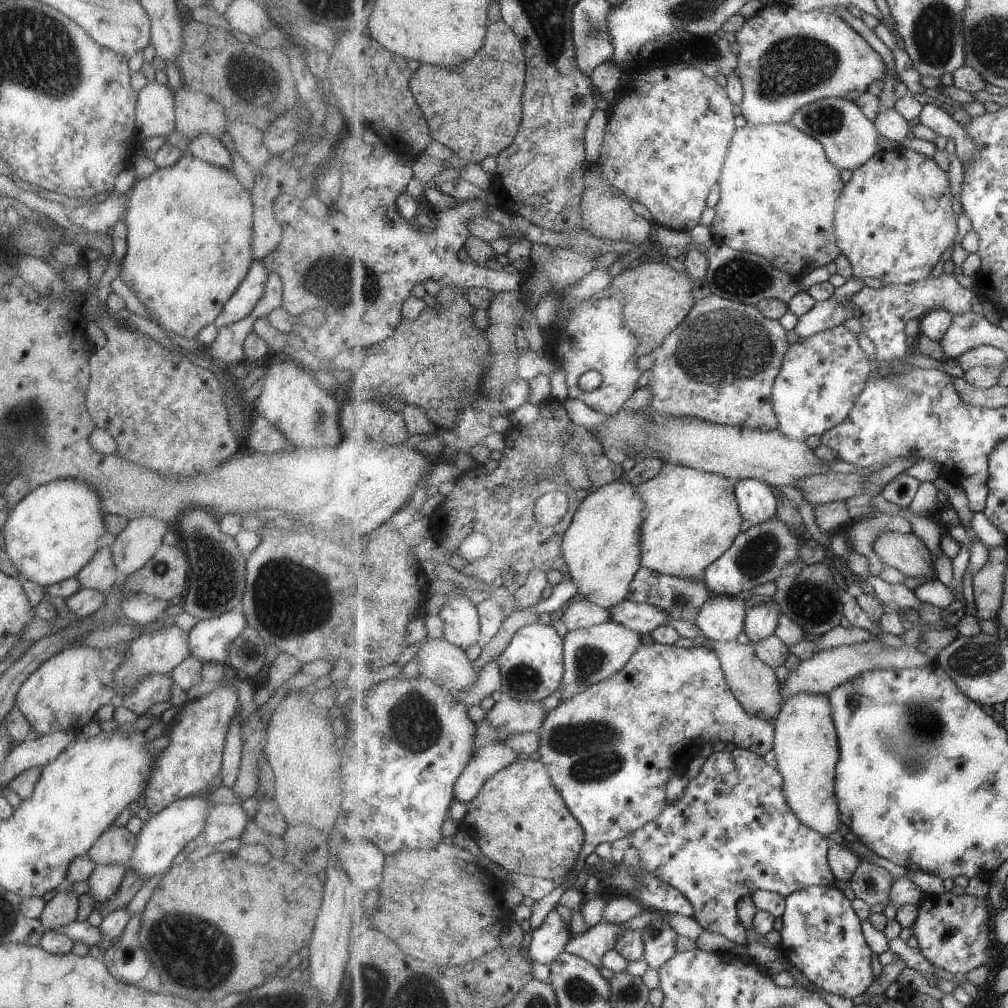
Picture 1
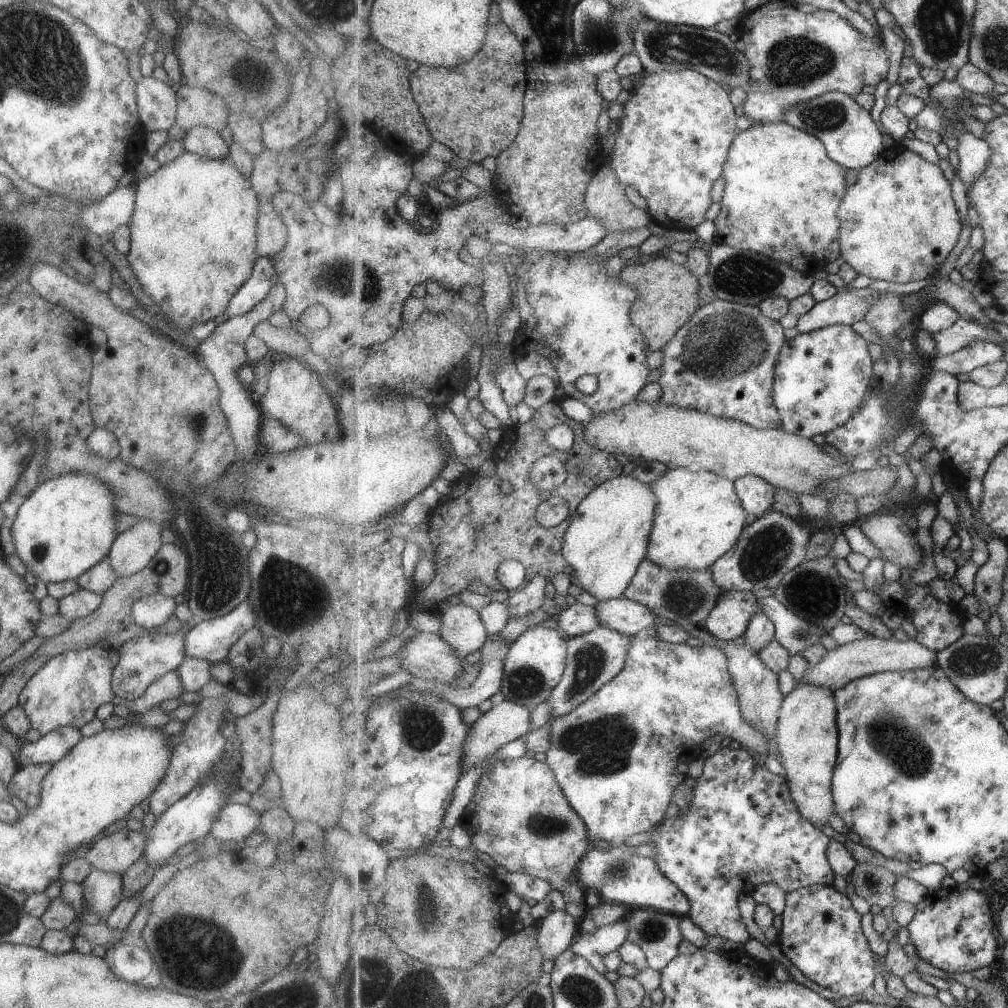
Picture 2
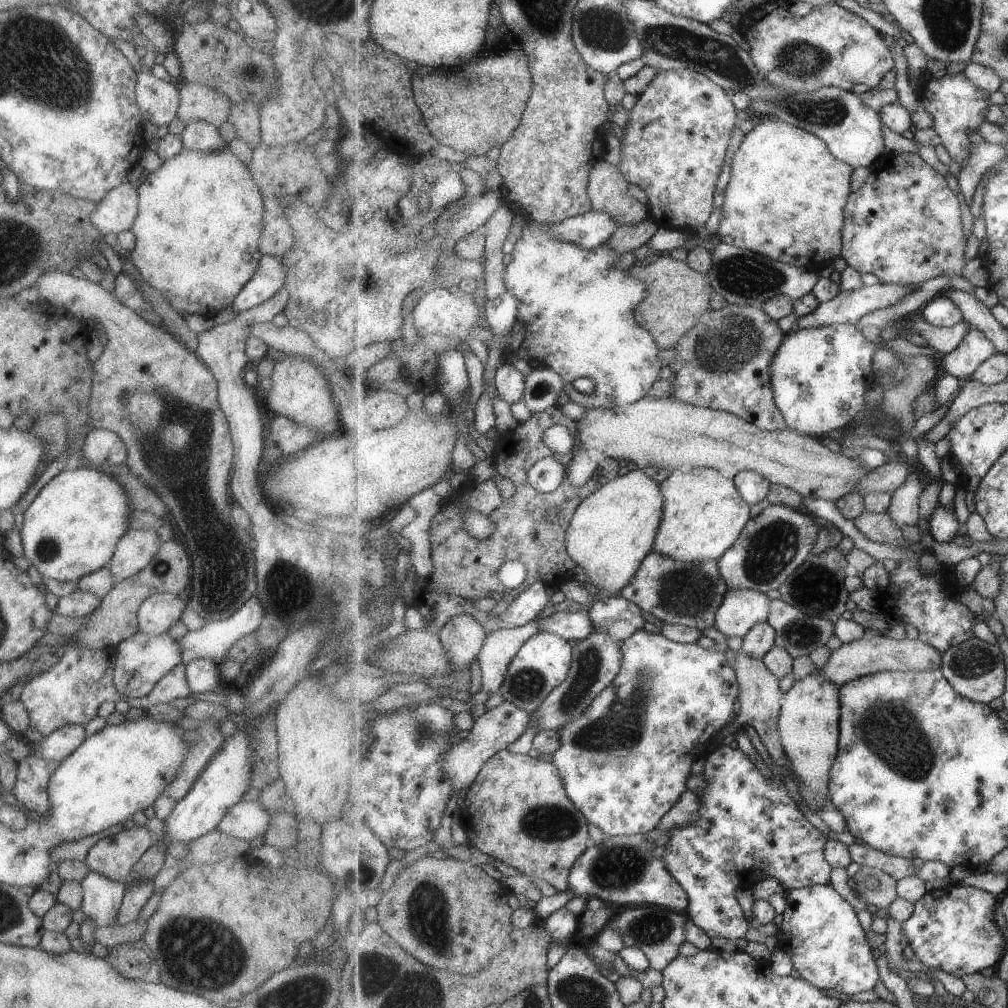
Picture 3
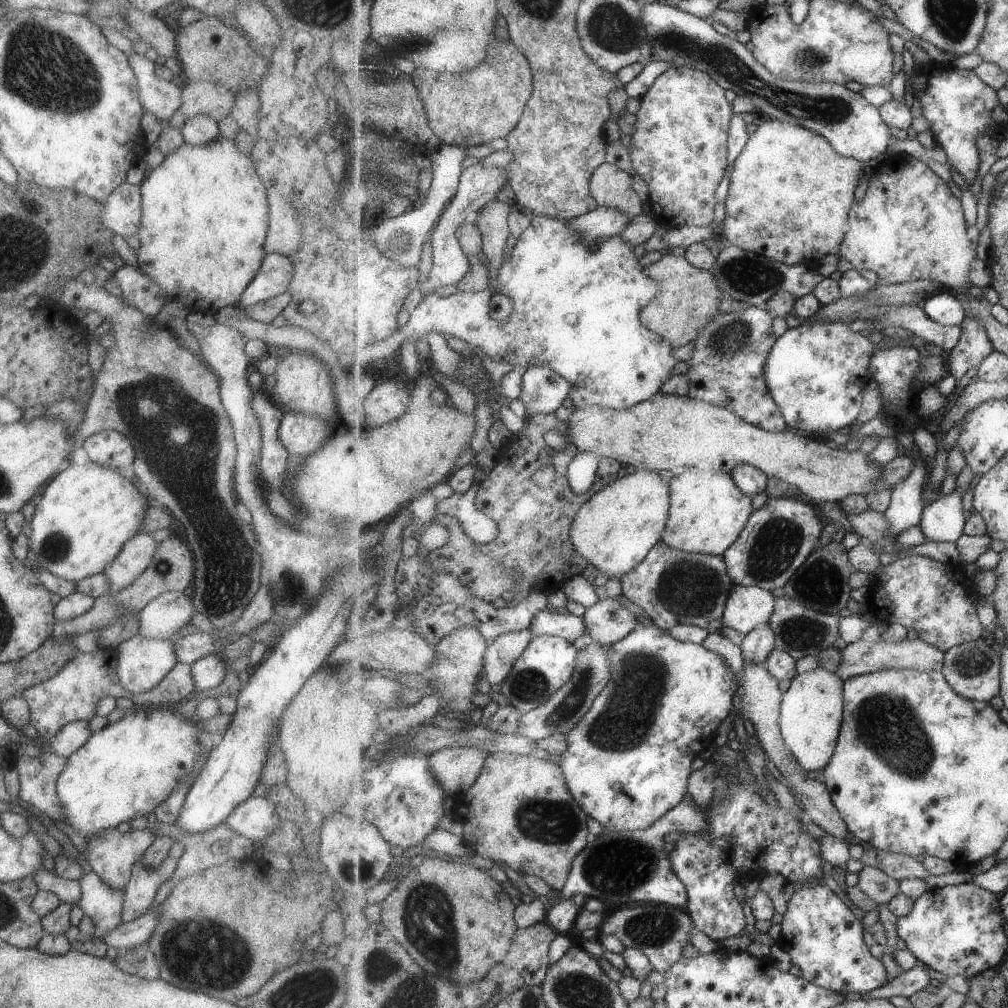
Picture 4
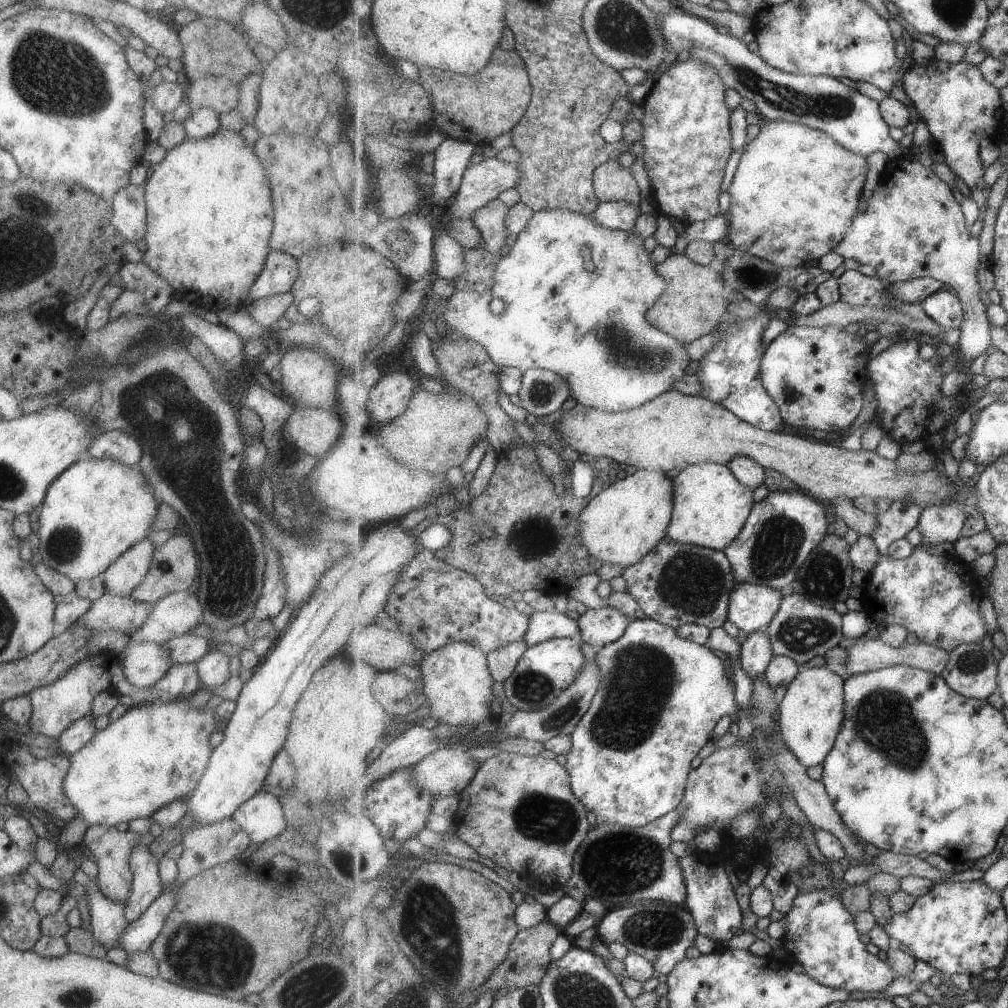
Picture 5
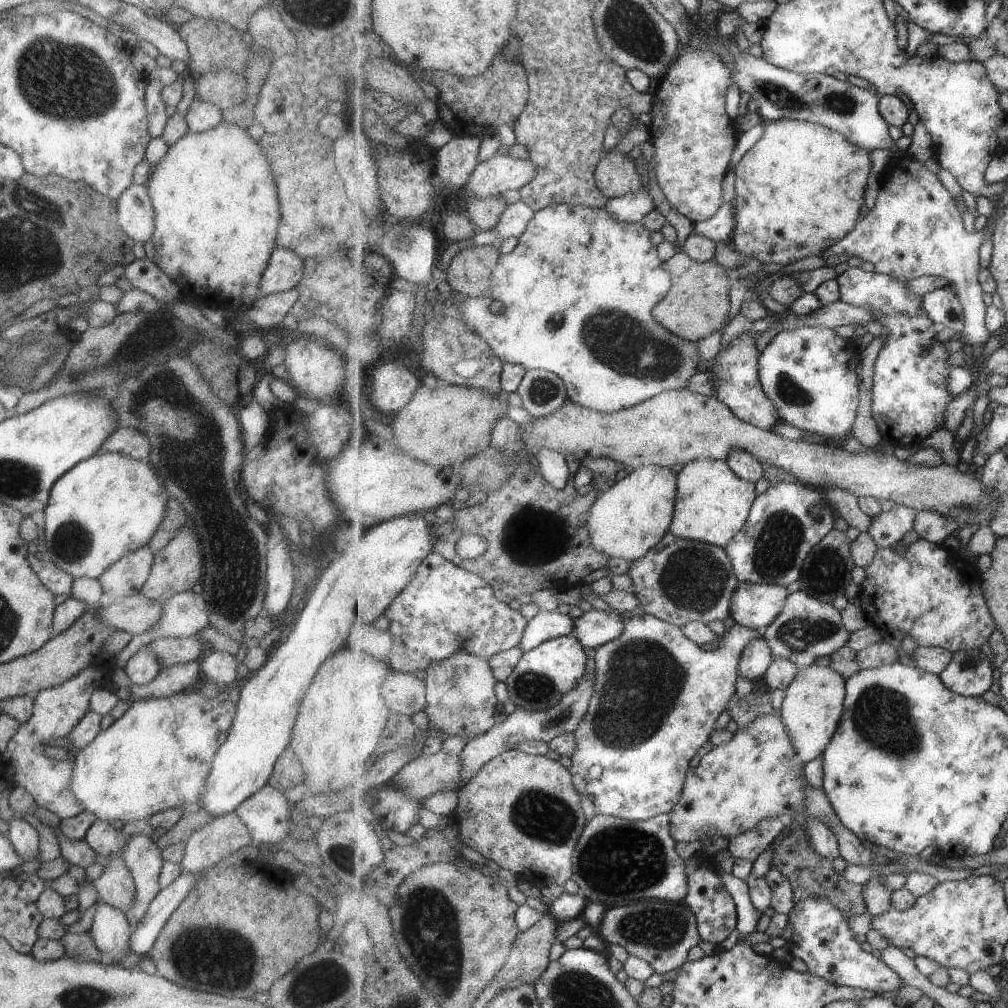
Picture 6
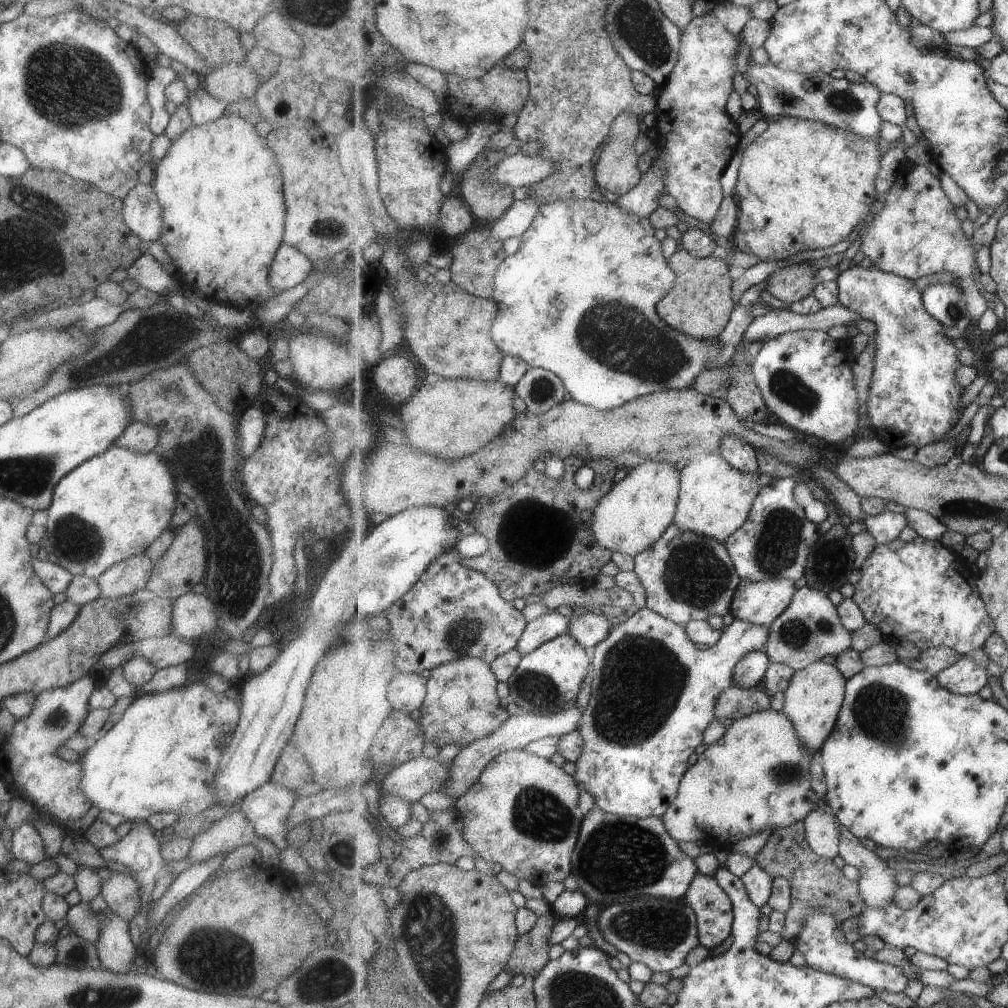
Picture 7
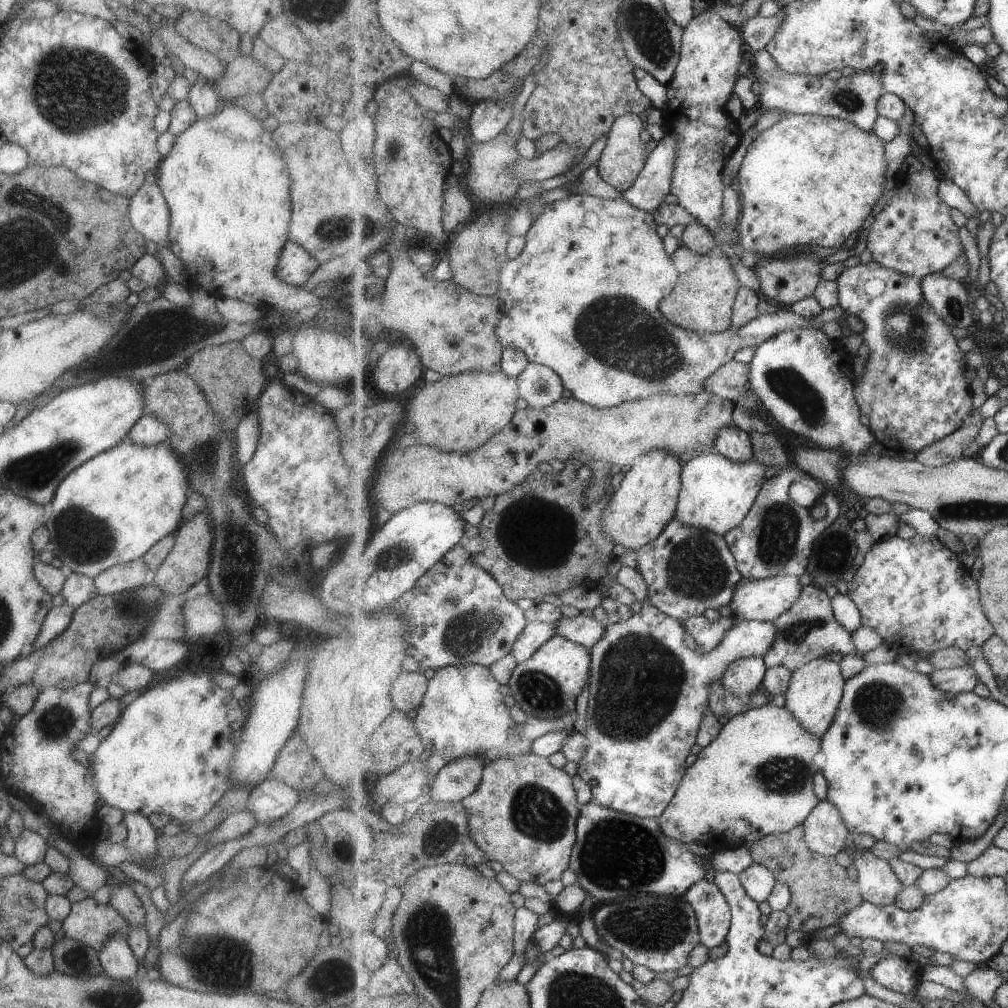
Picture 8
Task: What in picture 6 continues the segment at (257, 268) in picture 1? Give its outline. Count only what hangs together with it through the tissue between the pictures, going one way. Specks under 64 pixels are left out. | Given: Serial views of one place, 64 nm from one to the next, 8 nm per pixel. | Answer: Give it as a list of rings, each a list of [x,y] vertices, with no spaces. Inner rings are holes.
[[[275,247],[261,274],[259,294],[262,297],[295,287],[301,280],[302,268],[302,259],[297,254],[289,248]]]

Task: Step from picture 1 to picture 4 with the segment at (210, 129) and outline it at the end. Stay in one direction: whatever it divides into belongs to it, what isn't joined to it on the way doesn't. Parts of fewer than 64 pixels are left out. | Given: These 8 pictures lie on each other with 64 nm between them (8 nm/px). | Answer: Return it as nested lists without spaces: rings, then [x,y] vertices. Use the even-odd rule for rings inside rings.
[[[190,81],[181,90],[179,110],[185,119],[193,118],[195,114],[207,114],[215,122],[223,120],[231,112],[234,103],[234,93],[210,82]]]

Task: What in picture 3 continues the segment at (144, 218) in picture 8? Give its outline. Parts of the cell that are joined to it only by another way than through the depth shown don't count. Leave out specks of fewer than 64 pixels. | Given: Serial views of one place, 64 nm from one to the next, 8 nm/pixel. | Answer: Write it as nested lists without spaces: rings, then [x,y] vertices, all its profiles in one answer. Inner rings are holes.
[[[125,180],[103,196],[97,208],[89,214],[89,222],[103,235],[131,230],[137,216],[137,201],[137,188]]]

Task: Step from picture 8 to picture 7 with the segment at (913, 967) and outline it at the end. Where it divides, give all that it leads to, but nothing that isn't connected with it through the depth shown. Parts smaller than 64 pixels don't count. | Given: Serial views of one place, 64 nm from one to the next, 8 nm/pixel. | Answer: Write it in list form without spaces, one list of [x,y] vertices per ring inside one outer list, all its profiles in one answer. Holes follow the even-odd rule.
[[[825,910],[809,912],[809,916],[805,918],[805,926],[803,926],[801,934],[796,936],[792,943],[795,945],[795,950],[801,952],[807,958],[808,965],[813,966],[813,968],[833,972],[841,978],[861,982],[861,984],[880,991],[904,992],[909,986],[909,976],[901,968],[897,968],[895,964],[873,960],[873,957],[869,958],[861,951],[855,950],[853,943],[849,944],[845,930],[841,930],[841,922],[833,914],[827,914]]]

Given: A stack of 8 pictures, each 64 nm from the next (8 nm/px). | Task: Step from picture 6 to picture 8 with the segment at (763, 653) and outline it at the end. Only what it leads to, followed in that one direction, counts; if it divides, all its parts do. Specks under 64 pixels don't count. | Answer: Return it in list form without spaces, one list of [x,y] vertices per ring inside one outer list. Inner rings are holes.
[[[746,657],[733,662],[721,682],[734,694],[751,695],[764,683],[768,668],[764,657]]]

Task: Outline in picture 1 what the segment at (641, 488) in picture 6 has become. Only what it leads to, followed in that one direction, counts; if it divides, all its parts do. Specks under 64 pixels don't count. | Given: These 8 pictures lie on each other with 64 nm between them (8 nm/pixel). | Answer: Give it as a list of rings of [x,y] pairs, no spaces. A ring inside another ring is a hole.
[[[615,481],[589,494],[564,538],[561,556],[579,593],[606,609],[626,600],[630,584],[641,568],[641,524],[647,518],[647,508],[645,498],[635,488],[629,481]]]

